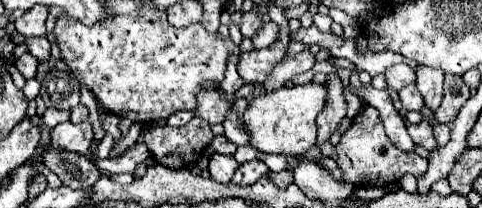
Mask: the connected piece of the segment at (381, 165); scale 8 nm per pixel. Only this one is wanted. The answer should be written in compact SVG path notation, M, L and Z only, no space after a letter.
M365 105L361 109L361 113L353 119L353 125L349 127L347 133L343 133L341 143L335 149L337 149L335 161L345 173L345 179L357 187L359 185L385 187L389 183L399 181L401 175L405 173L413 173L415 177L421 175L421 157L417 153L399 151L395 145L391 145L391 141L383 131L383 121L379 119L377 109L371 105Z

